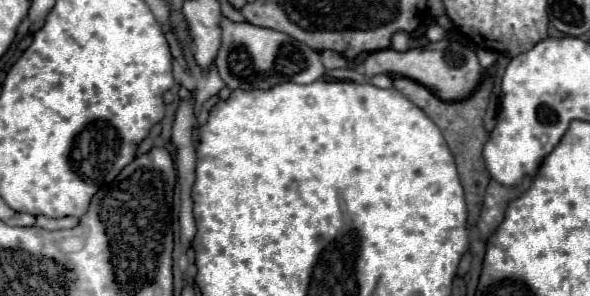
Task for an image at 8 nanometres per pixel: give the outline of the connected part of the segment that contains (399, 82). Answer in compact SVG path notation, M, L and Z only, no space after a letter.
M404 76L394 78L394 88L400 90L408 100L412 100L420 110L424 110L432 118L432 122L440 128L442 136L446 138L448 148L454 154L454 160L456 160L456 166L458 166L458 176L460 176L460 182L462 182L462 188L464 188L464 194L466 194L468 228L472 228L480 218L480 210L482 210L486 190L488 190L488 184L490 184L490 176L488 176L488 172L484 168L484 160L482 160L482 146L488 140L488 132L484 130L484 114L486 114L488 98L490 98L490 92L492 92L492 80L482 82L470 98L460 100L460 102L444 102L444 100L436 98L420 82L414 82L414 80L404 78Z

